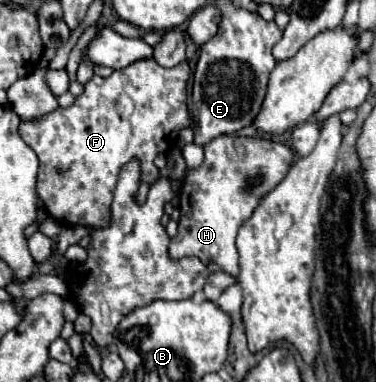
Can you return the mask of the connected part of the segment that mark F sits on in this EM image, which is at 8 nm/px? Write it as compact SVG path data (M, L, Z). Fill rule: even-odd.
M153 58L139 60L127 68L113 70L109 78L93 76L85 84L83 94L75 98L73 106L57 108L55 112L35 122L21 122L19 126L21 138L39 156L37 194L41 196L49 216L57 224L87 226L93 230L107 228L111 222L109 214L119 172L131 160L139 160L141 182L153 184L161 176L159 168L153 164L155 156L169 152L175 146L179 132L191 124L187 110L187 80L189 80L187 62L175 68L163 68Z

